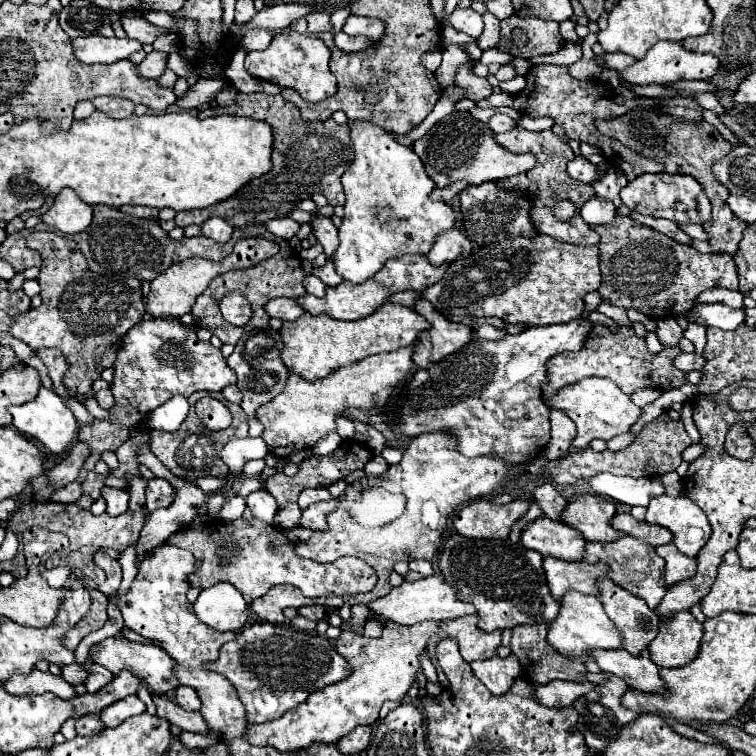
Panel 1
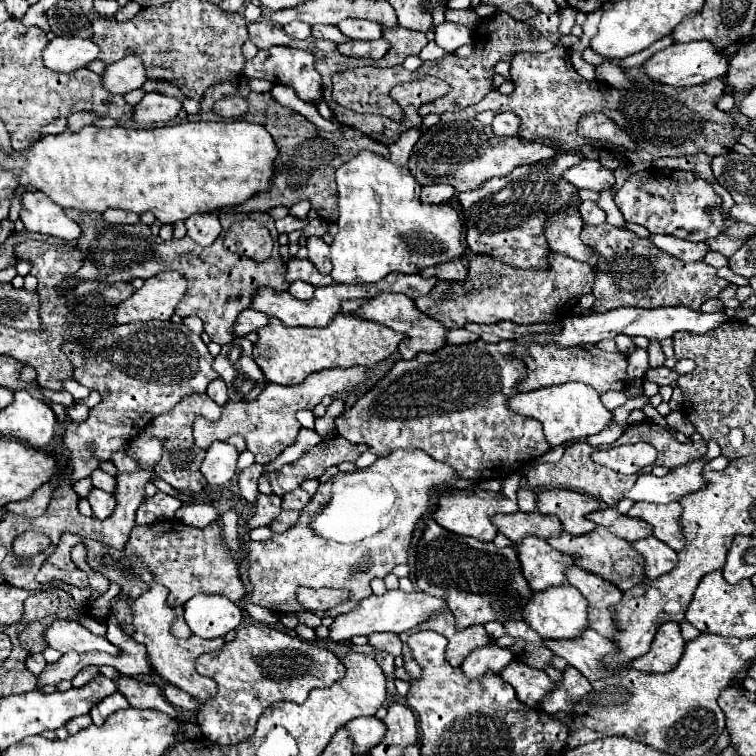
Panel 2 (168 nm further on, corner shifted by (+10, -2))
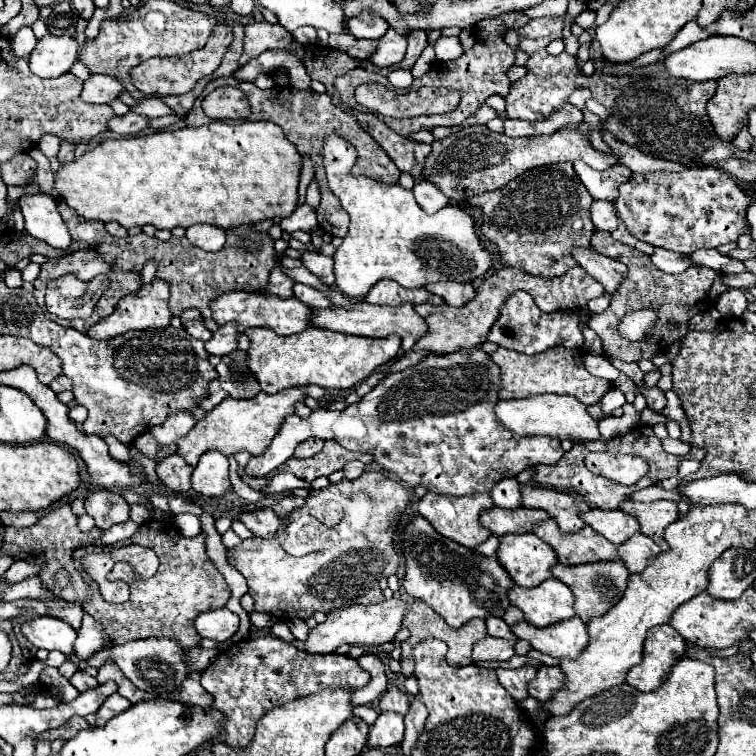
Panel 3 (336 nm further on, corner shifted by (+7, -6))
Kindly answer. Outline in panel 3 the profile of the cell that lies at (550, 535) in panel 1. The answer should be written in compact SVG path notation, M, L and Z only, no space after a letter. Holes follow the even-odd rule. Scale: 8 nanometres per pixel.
M495 507L495 509L483 511L483 515L479 517L479 523L495 535L507 535L507 533L531 533L537 523L543 523L547 519L549 515L541 509L519 507L519 511L505 511Z

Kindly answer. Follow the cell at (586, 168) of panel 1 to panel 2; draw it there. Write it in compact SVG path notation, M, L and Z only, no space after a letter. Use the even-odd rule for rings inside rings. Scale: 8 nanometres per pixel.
M582 159L578 165L564 171L564 179L574 183L578 189L590 191L604 191L614 185L614 173L592 159Z

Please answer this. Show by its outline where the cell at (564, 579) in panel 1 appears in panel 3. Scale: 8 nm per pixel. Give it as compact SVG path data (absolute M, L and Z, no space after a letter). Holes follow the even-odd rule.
M535 533L503 535L497 559L519 587L537 587L545 579L553 579L551 567L559 563L555 551Z

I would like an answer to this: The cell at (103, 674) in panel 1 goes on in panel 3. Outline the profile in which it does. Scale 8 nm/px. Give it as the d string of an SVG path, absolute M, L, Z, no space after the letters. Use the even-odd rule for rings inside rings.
M77 671L71 679L69 679L69 683L77 689L77 691L87 691L87 689L93 689L93 687L97 687L97 679L95 677L91 677L91 675L87 675L85 671Z

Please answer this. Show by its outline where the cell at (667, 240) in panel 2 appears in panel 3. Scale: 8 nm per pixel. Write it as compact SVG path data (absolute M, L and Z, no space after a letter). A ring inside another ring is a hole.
M699 249L699 251L693 251L691 255L683 255L683 257L691 259L691 263L695 267L709 267L709 269L723 271L723 273L743 273L745 271L741 261L721 255L717 249Z

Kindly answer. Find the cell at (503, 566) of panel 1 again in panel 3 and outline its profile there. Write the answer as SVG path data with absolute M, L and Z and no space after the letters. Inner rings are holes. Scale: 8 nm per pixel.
M417 515L405 527L401 549L403 549L403 555L405 555L405 567L407 567L405 583L403 583L405 591L411 597L429 603L447 621L447 625L463 627L463 623L469 623L471 619L487 619L489 615L501 617L507 611L507 607L511 607L509 591L515 587L515 583L507 575L507 571L501 567L499 559L497 557L485 557L471 547L461 547L459 543L455 543L451 539L445 539L421 515Z

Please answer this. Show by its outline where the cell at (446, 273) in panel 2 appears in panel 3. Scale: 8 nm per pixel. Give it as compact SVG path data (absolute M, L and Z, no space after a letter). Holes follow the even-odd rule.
M443 281L443 283L429 283L425 287L427 291L439 295L445 299L445 303L453 307L465 305L469 299L475 297L475 289L471 283L455 283L455 281Z

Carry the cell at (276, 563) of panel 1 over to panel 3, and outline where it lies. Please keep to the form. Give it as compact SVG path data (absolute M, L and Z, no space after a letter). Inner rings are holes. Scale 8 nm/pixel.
M151 519L139 527L133 539L123 541L119 545L127 545L133 541L157 553L161 561L159 573L155 573L151 579L138 577L135 579L130 565L126 563L115 565L115 569L109 574L109 580L120 579L129 583L131 587L129 601L121 605L107 603L97 589L93 599L83 603L83 609L103 623L103 627L107 629L107 637L113 643L125 643L125 641L149 639L149 637L157 637L157 639L167 637L167 639L175 639L181 647L199 645L201 637L197 635L193 627L195 617L201 611L225 607L227 601L231 599L231 591L229 591L229 585L225 583L225 577L217 571L213 561L207 557L205 533L197 537L185 537L185 535L179 535L179 531L175 531L173 523Z

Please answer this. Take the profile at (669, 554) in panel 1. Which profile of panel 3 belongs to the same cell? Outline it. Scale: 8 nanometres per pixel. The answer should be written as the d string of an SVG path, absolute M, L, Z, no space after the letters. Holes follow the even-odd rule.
M637 533L633 539L619 545L619 555L631 573L643 573L649 559L659 553L659 545L653 543L653 539L647 539L647 535L643 533Z

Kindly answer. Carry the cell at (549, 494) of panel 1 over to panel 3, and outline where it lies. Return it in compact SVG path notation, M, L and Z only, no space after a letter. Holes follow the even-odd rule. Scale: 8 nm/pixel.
M503 479L499 483L495 483L495 487L491 489L491 497L495 501L497 507L501 509L519 509L521 507L521 487L517 483L517 479Z

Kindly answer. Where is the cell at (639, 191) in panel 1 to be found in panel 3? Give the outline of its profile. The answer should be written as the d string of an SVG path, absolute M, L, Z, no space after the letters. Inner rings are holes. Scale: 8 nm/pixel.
M691 167L681 173L655 171L647 175L631 175L631 179L619 187L619 197L615 201L615 209L619 211L619 217L625 221L631 235L655 247L665 247L677 253L691 253L701 247L711 249L723 243L737 241L747 227L745 209L749 205L751 201L745 191L729 175L717 171L715 167Z

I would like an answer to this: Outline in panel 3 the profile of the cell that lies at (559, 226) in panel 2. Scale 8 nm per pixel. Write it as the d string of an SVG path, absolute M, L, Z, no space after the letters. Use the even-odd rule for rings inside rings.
M573 247L571 253L573 253L573 259L577 259L577 265L581 265L591 277L595 277L605 287L607 293L615 293L615 289L627 275L627 267L623 263L603 257L593 249Z

